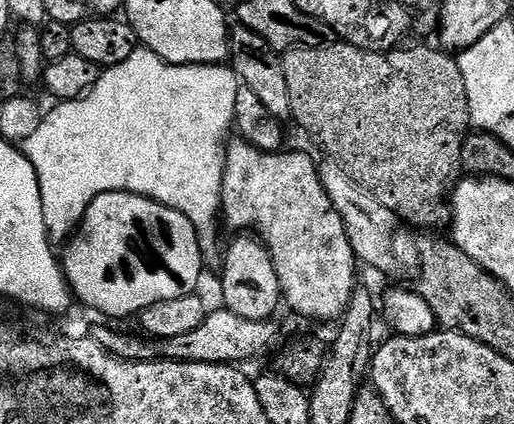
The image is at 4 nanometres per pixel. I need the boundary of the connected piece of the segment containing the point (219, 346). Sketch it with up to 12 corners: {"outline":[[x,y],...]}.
{"outline":[[207,312],[188,335],[160,341],[93,330],[125,361],[234,365],[283,344],[274,319]]}

